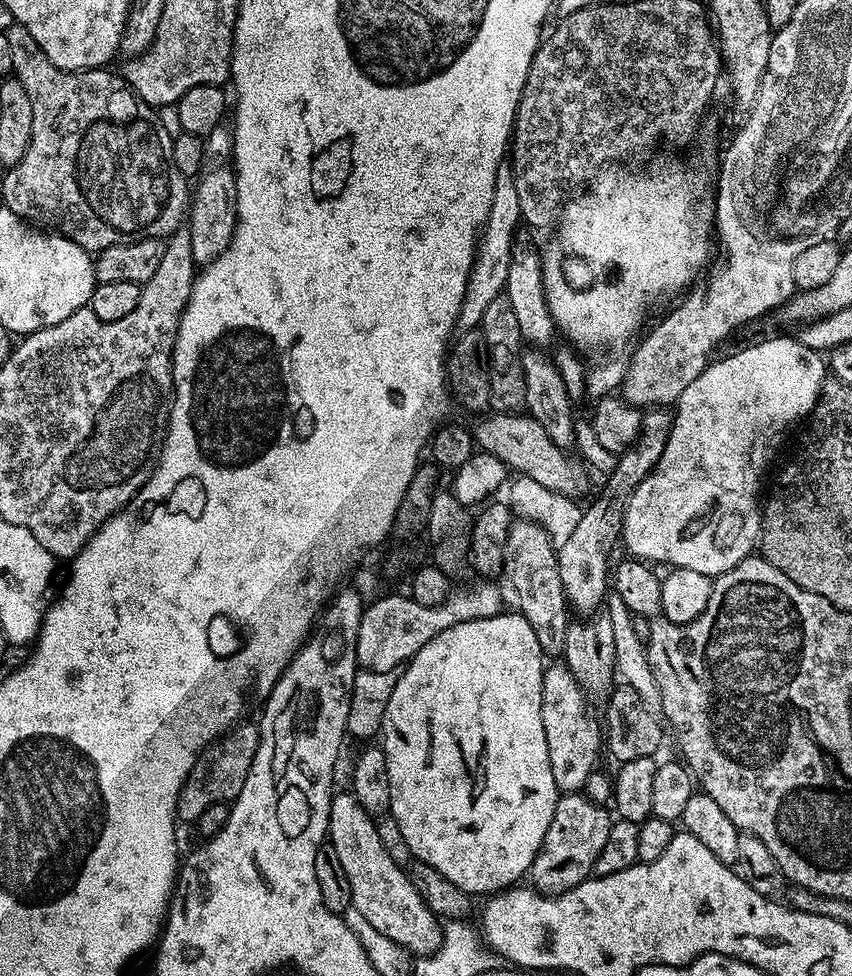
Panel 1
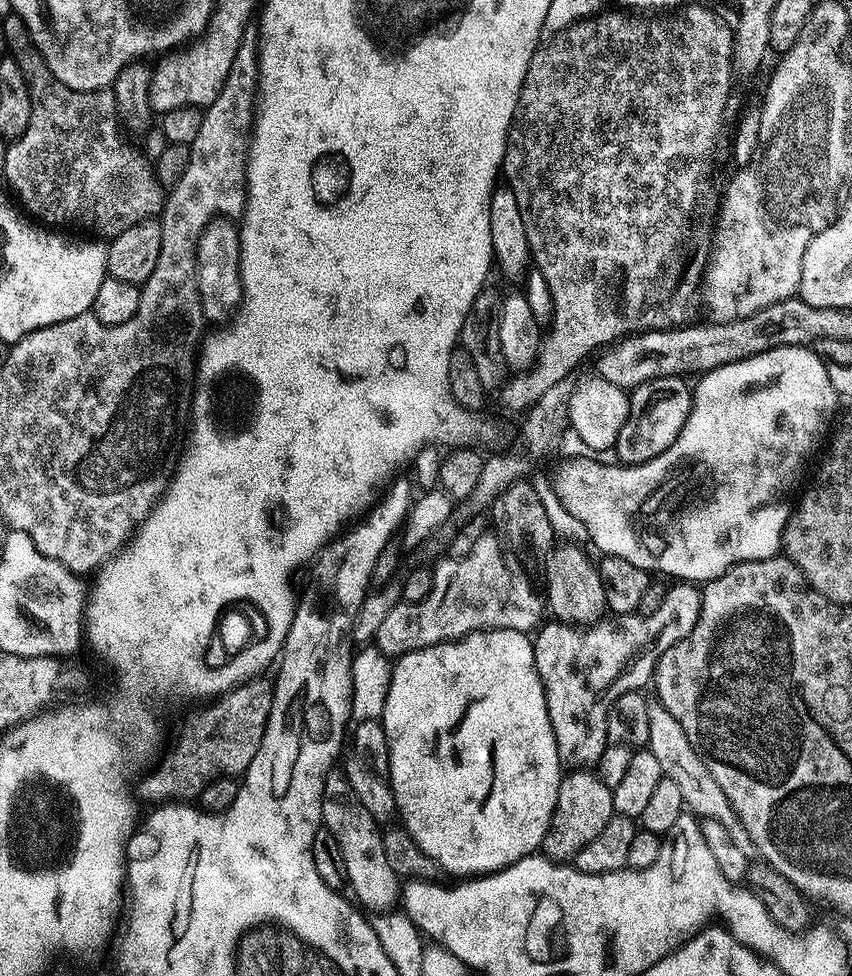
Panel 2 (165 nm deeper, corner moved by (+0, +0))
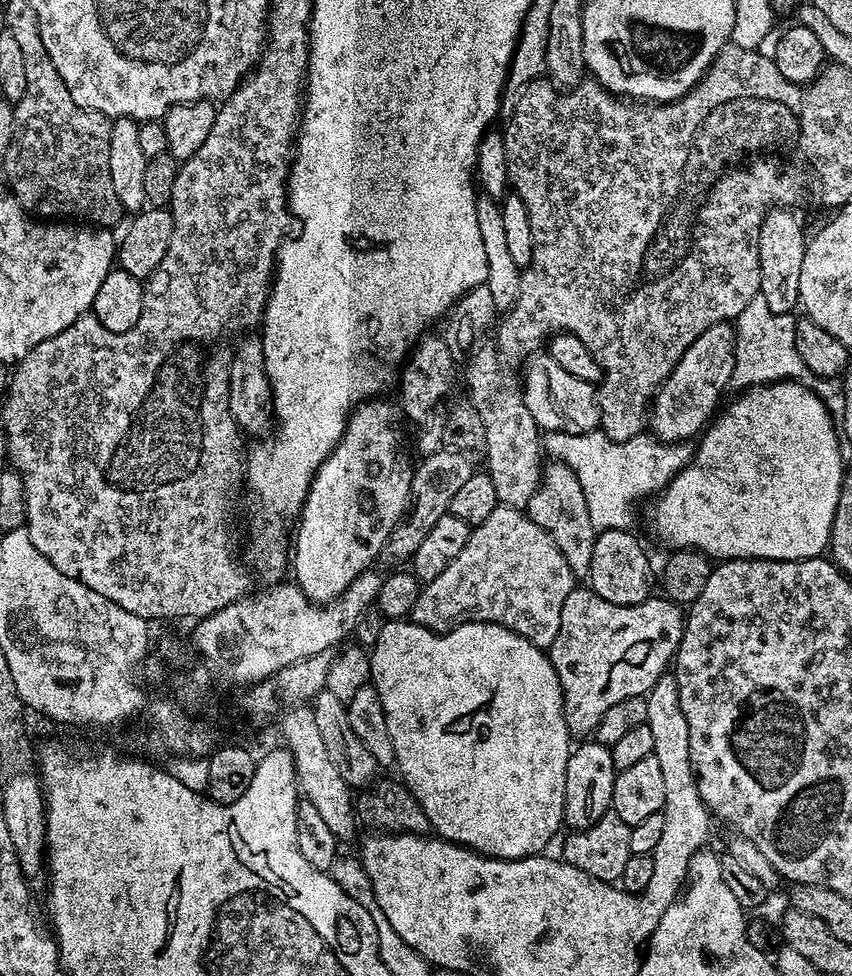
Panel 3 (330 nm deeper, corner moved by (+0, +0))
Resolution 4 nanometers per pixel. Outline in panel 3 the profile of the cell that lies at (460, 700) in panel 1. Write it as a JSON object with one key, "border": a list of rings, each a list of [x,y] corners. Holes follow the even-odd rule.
{"border":[[[411,619],[390,620],[385,622],[378,642],[371,645],[372,662],[371,683],[376,685],[382,698],[382,710],[386,710],[386,722],[390,730],[390,742],[394,742],[396,755],[395,767],[400,768],[402,783],[411,790],[414,798],[422,806],[428,821],[432,823],[432,832],[441,840],[450,840],[462,844],[482,856],[497,860],[523,860],[525,856],[545,851],[548,836],[556,832],[557,824],[564,819],[564,699],[558,691],[556,672],[547,659],[525,642],[521,636],[509,634],[504,628],[495,626],[465,626],[451,628],[449,632],[435,633],[428,628],[417,628]]]}

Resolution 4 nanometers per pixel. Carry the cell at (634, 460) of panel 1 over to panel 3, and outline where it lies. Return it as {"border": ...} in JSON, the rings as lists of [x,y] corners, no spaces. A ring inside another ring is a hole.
{"border":[[[731,323],[715,324],[710,326],[710,330],[702,330],[700,337],[689,346],[686,354],[682,354],[678,366],[674,366],[674,370],[662,381],[659,390],[652,398],[646,417],[646,424],[651,435],[664,443],[683,443],[697,437],[713,419],[720,395],[726,390],[729,391],[732,383],[735,353],[736,329]]]}

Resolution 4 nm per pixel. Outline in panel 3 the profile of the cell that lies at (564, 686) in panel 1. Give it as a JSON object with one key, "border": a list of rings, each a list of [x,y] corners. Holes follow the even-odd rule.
{"border":[[[576,586],[563,603],[557,637],[546,649],[546,659],[556,672],[558,691],[564,699],[565,729],[571,735],[573,732],[580,736],[576,738],[591,737],[598,722],[602,722],[602,714],[606,714],[610,706],[622,702],[622,698],[644,696],[652,689],[654,682],[658,682],[658,678],[665,675],[666,669],[673,663],[676,651],[679,650],[686,617],[681,605],[673,604],[667,598],[645,598],[640,604],[622,606],[606,602],[606,598],[598,598],[598,594],[593,592],[591,587],[583,587]]]}

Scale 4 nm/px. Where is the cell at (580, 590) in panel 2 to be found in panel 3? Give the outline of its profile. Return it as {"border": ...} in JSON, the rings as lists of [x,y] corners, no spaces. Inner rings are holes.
{"border":[[[559,462],[548,463],[543,465],[540,485],[534,498],[530,498],[526,514],[538,526],[542,526],[550,538],[554,538],[554,544],[562,552],[570,570],[577,577],[584,578],[590,570],[590,557],[594,554],[597,533],[590,522],[590,510],[586,510],[586,494],[568,466]]]}

